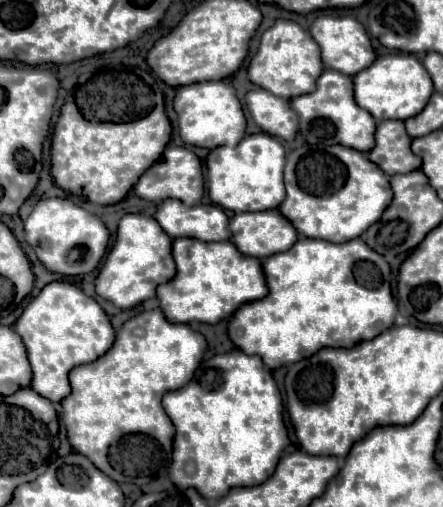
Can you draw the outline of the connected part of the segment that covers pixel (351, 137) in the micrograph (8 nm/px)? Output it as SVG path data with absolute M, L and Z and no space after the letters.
M324 70L318 78L318 88L310 94L292 98L290 104L300 116L300 134L308 144L342 144L360 152L372 150L376 120L372 120L372 114L368 114L368 110L356 104L354 82L350 76L340 74L338 70Z

